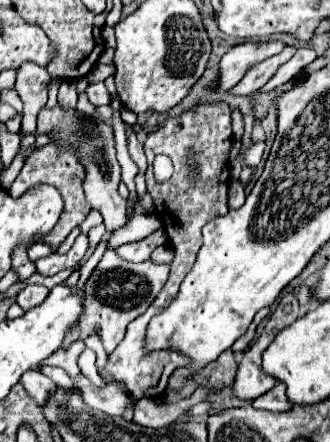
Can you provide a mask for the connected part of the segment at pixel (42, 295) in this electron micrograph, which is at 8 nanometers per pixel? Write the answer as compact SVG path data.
M28 284L24 290L18 292L18 298L16 302L24 308L24 310L30 310L38 304L42 304L46 298L48 298L50 290L46 286L34 286L34 284Z

